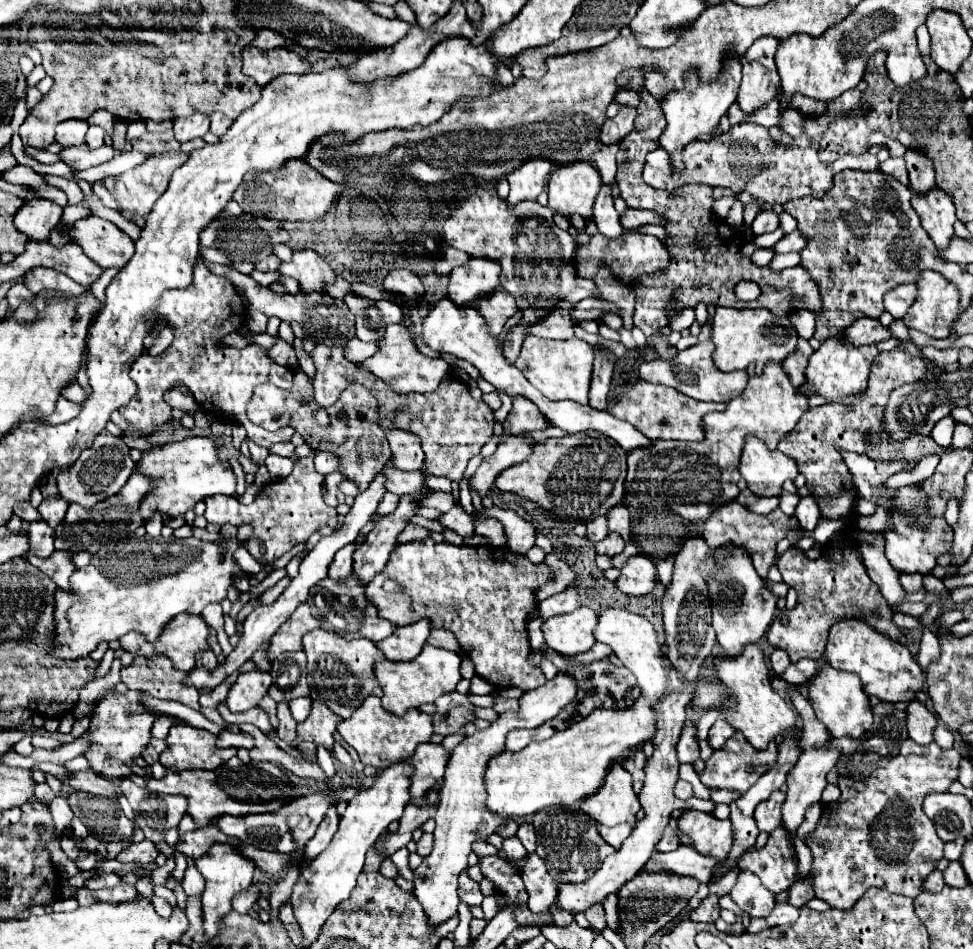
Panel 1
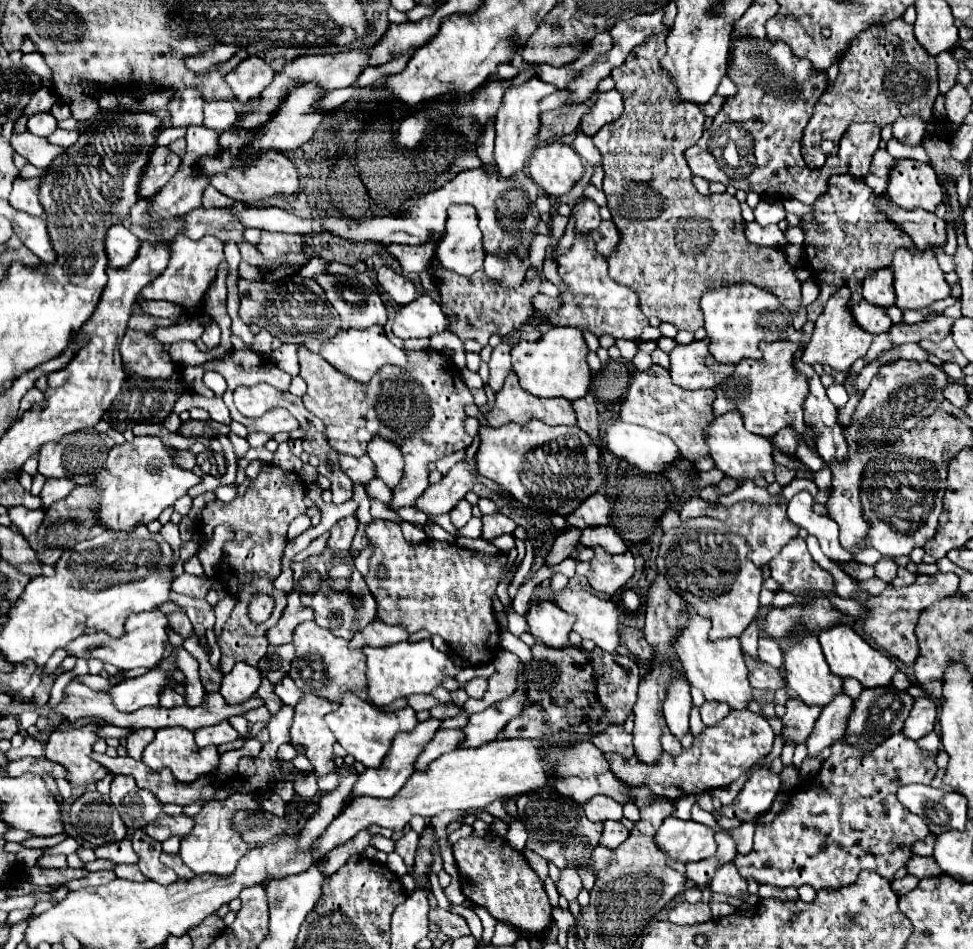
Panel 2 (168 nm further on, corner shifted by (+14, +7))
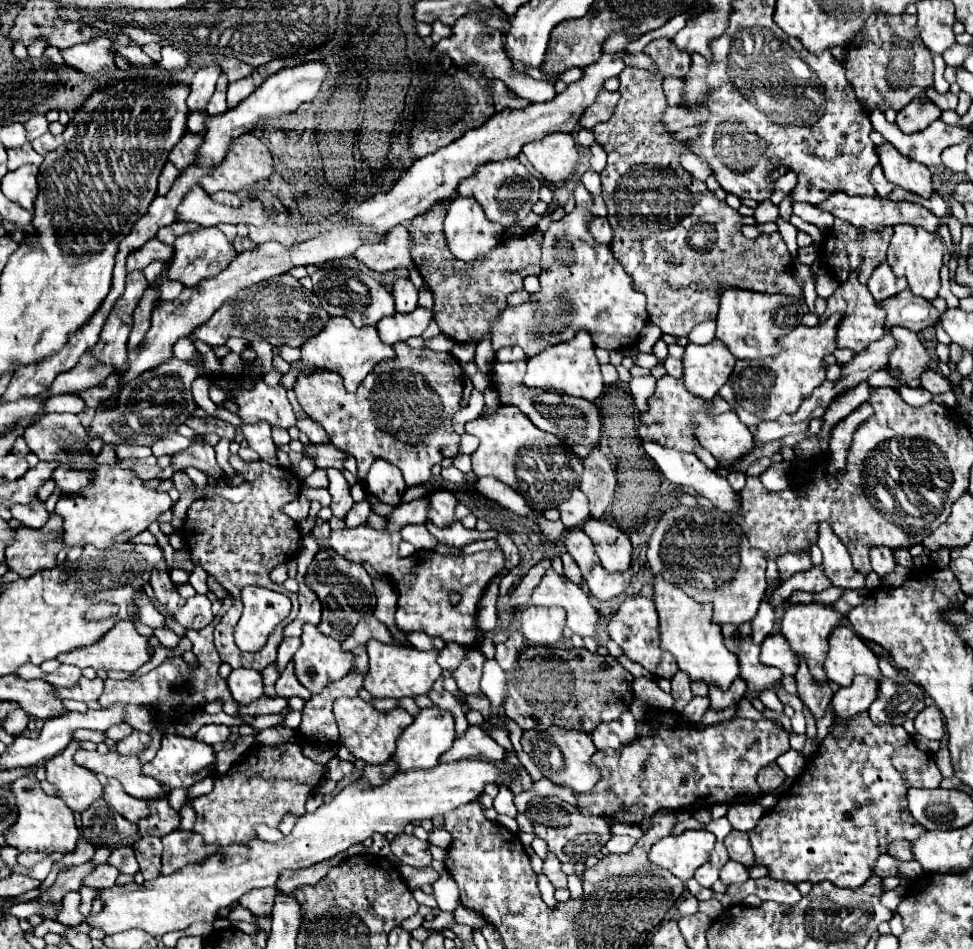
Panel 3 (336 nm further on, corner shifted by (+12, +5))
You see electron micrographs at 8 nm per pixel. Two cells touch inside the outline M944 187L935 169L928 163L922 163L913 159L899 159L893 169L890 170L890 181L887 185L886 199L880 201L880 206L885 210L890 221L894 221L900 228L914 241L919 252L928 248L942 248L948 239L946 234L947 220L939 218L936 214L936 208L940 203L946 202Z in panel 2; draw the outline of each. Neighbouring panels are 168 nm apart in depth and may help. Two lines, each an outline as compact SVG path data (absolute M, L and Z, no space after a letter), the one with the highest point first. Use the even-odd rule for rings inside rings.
M906 158L897 160L897 164L890 170L886 199L896 204L897 207L908 211L924 209L929 213L935 213L938 205L947 201L944 187L935 173L935 169L928 163Z
M889 199L880 201L890 221L894 221L914 241L919 252L928 248L942 248L948 239L947 220L924 209L908 211L893 204Z

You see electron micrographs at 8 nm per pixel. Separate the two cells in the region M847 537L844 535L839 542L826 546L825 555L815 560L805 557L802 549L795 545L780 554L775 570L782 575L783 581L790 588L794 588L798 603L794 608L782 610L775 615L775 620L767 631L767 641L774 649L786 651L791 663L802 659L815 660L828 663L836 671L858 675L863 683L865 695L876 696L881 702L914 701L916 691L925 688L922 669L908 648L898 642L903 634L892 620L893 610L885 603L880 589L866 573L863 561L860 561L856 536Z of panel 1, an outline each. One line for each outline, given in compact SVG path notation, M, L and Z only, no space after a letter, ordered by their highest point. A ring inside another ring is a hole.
M844 535L839 542L826 546L825 555L815 560L805 557L802 549L795 545L791 545L777 559L775 570L790 588L794 588L798 603L794 608L775 615L767 631L767 641L774 649L786 651L791 663L802 659L822 662L829 632L834 624L842 620L862 620L875 632L892 640L898 641L903 637L892 620L893 610L885 603L880 589L866 573L863 561L860 561L856 536L847 537Z
M848 619L837 622L829 632L828 643L824 651L822 662L828 663L836 671L853 673L861 678L865 695L876 696L881 702L897 703L914 701L917 690L925 688L925 677L920 665L916 663L908 648L884 634L879 634L868 623L862 620Z

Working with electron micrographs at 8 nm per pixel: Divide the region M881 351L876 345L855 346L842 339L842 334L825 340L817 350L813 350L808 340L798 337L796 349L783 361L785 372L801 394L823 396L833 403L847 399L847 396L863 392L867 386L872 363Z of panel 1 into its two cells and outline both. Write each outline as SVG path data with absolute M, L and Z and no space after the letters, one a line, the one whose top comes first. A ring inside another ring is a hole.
M838 333L822 342L812 353L806 367L806 381L799 391L805 396L823 396L833 403L839 403L839 400L847 399L847 396L857 395L866 388L872 363L880 353L876 345L855 346L845 342L842 334Z
M798 337L796 349L783 361L784 370L791 378L791 382L796 389L804 386L806 367L813 352L815 351L808 340Z

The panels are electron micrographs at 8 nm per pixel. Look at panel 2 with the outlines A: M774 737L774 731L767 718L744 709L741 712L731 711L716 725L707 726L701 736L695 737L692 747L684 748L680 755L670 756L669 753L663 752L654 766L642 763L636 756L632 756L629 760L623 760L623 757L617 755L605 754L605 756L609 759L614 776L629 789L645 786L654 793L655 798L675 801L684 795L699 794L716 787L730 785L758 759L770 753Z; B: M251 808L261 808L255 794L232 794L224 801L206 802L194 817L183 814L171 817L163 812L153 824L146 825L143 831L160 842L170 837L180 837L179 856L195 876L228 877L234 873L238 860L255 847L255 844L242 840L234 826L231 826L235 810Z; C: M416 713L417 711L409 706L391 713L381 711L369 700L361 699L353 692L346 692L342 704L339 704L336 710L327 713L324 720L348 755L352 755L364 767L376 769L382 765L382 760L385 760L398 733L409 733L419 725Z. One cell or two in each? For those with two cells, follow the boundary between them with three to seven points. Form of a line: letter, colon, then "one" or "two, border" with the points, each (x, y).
A: one
B: two, border (193, 817), (193, 827), (189, 834), (181, 840)
C: one

